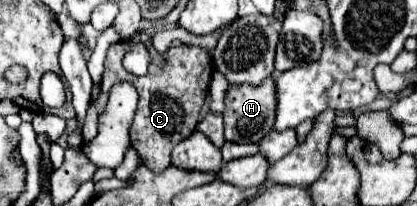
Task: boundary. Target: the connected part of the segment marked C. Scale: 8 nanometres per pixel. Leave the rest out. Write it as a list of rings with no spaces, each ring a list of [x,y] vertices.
[[[135,34],[131,40],[121,40],[109,48],[107,60],[105,60],[105,74],[103,74],[103,82],[101,82],[101,92],[99,92],[97,100],[90,104],[83,122],[83,141],[89,142],[97,135],[99,112],[105,106],[109,88],[119,80],[127,80],[139,92],[139,108],[137,108],[137,114],[135,114],[133,124],[131,124],[131,146],[141,154],[141,158],[145,158],[145,164],[149,168],[161,172],[165,166],[171,164],[173,148],[181,140],[185,140],[197,126],[197,116],[199,116],[201,106],[205,102],[209,80],[211,80],[211,52],[201,50],[199,46],[185,46],[183,44],[177,48],[171,46],[161,56],[159,52],[153,50],[153,46],[149,46],[149,52],[151,52],[149,72],[147,72],[147,76],[137,78],[137,76],[129,74],[121,64],[123,54],[131,46],[127,42],[131,42],[131,44],[143,42],[145,44],[145,34],[141,34],[139,38]]]

